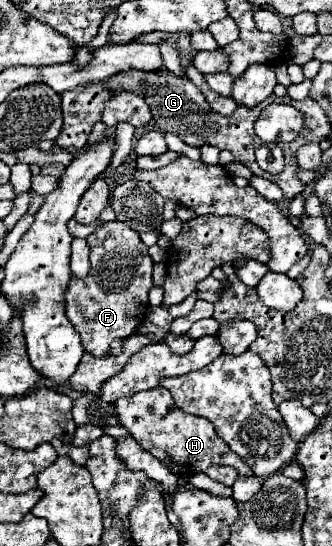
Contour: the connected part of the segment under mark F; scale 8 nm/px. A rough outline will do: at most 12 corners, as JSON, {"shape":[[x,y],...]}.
{"shape":[[138,232],[88,236],[92,270],[66,314],[84,350],[110,356],[150,312],[154,262]]}

